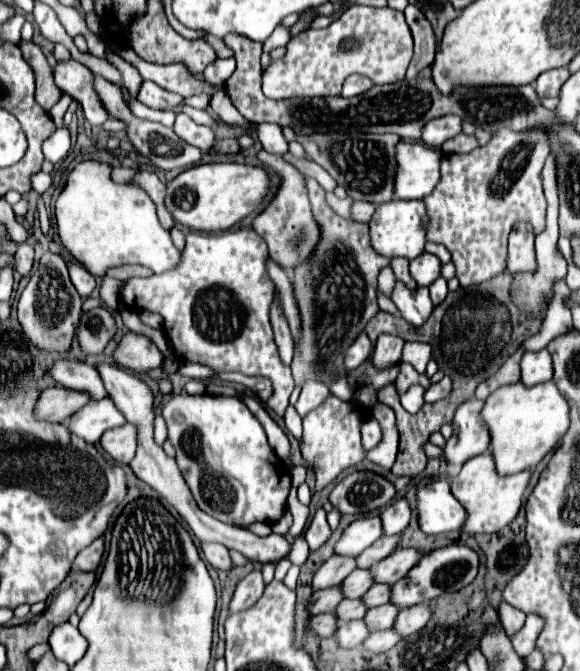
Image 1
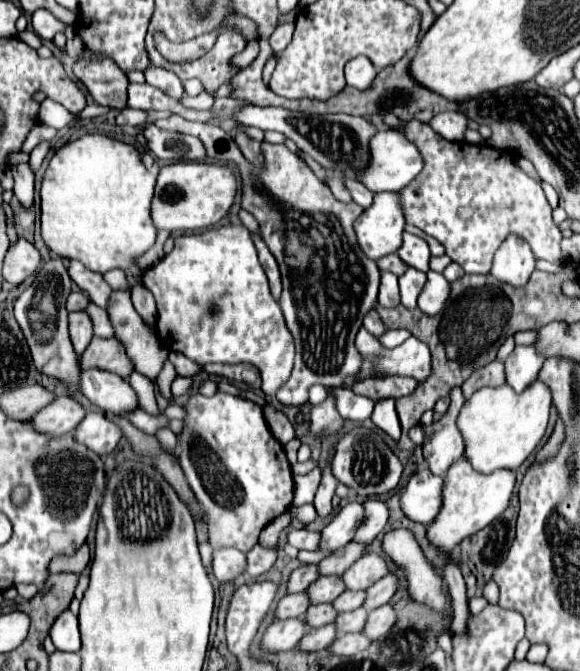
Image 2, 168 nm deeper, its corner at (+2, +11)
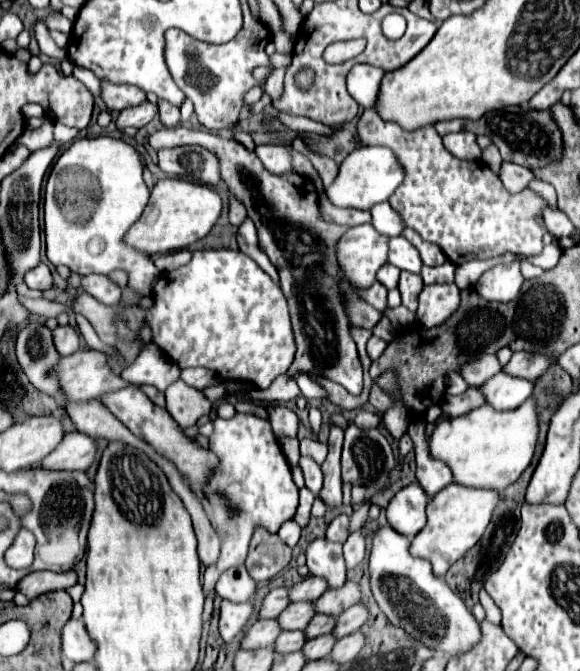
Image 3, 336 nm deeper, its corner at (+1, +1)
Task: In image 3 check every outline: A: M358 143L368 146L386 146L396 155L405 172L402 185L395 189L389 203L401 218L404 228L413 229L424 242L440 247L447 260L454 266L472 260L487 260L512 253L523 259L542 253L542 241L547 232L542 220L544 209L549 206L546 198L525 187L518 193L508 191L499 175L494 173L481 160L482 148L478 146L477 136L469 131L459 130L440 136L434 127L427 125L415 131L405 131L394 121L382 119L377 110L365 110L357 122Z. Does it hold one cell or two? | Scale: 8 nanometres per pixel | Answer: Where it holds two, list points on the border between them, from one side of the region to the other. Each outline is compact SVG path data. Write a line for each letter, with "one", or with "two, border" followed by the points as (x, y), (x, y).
A: two, border (442, 136), (443, 146), (454, 156), (466, 160), (480, 160)

